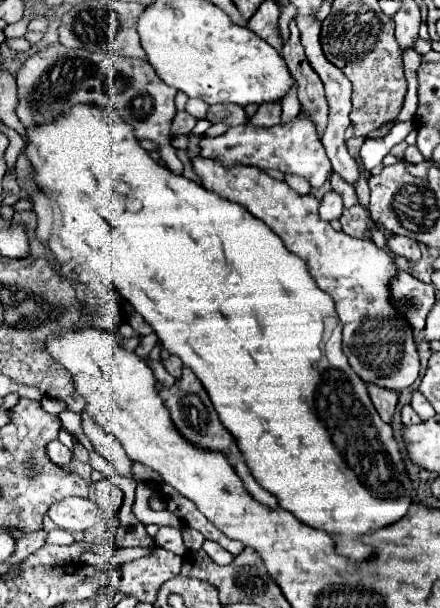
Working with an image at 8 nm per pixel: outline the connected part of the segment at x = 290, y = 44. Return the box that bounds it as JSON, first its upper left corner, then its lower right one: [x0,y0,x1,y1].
[282,20,328,132]

